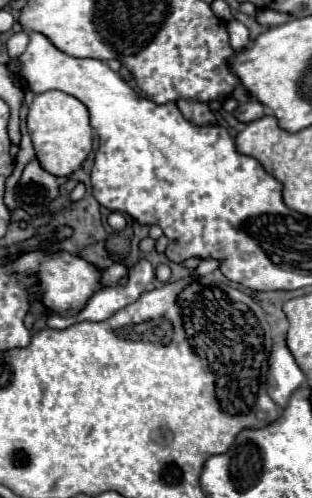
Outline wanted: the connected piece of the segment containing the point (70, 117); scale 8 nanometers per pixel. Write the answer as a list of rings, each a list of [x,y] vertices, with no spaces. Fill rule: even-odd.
[[[49,90],[37,94],[29,106],[27,130],[41,166],[55,176],[71,176],[93,148],[93,128],[89,124],[87,106],[71,94]]]

